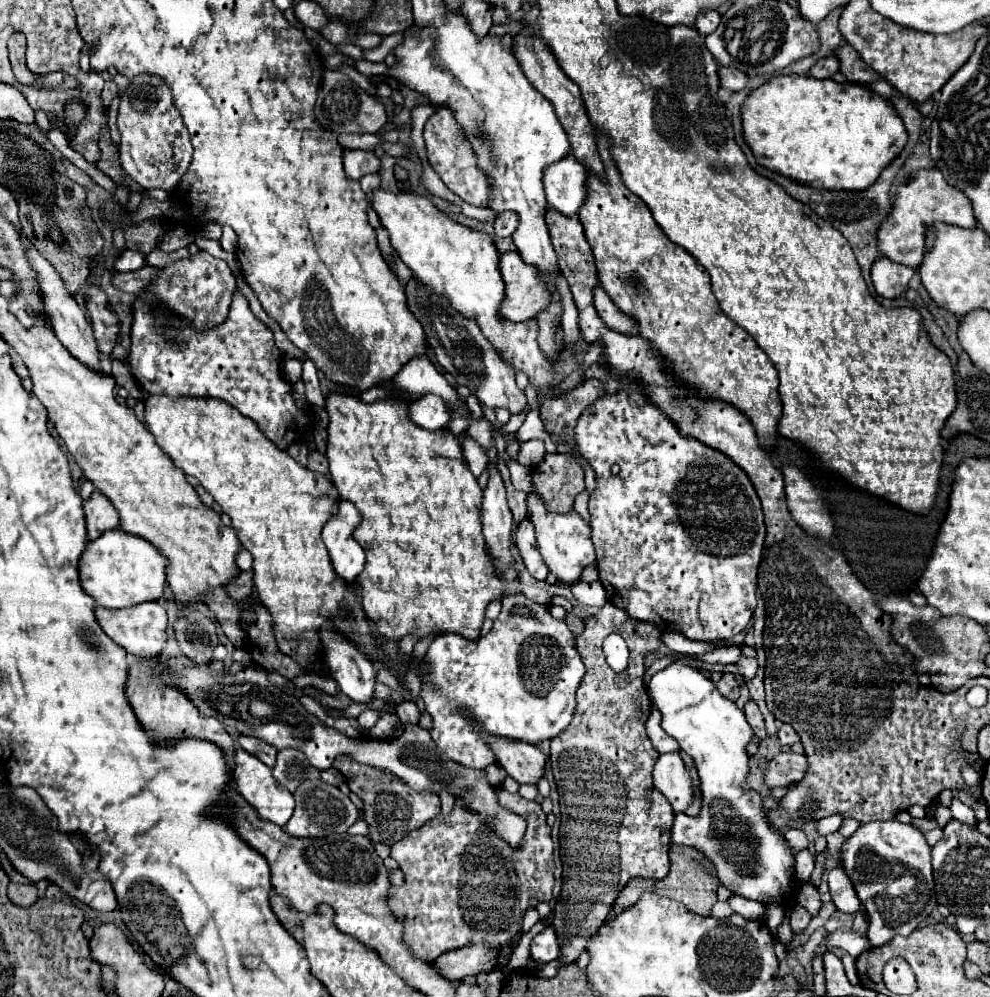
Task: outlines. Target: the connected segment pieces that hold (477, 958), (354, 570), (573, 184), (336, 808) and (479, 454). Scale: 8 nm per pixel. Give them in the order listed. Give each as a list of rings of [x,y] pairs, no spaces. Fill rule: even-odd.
[[[467,945],[431,961],[431,969],[447,977],[447,981],[461,981],[467,975],[491,971],[497,965],[497,951],[485,945]]]
[[[341,501],[339,511],[323,527],[323,543],[329,549],[329,557],[335,573],[345,581],[353,583],[365,567],[365,551],[353,539],[353,529],[359,525],[359,511],[353,503]]]
[[[573,155],[547,167],[543,177],[547,203],[567,217],[577,215],[589,193],[587,179],[587,169]]]
[[[321,779],[303,781],[295,791],[295,803],[295,813],[285,825],[285,831],[291,837],[327,837],[331,833],[345,833],[359,819],[359,809],[351,799]]]
[[[469,437],[463,439],[461,447],[463,447],[463,455],[465,455],[465,459],[467,459],[469,471],[471,471],[475,477],[479,477],[479,475],[485,471],[485,467],[487,467],[487,455],[485,455],[483,449],[481,449],[473,439],[469,439]]]

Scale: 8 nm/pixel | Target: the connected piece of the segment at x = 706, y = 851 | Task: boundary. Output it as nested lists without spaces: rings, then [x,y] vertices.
[[[671,663],[669,667],[657,671],[649,681],[649,695],[655,707],[663,715],[661,727],[665,729],[667,735],[677,739],[679,747],[687,755],[693,757],[701,781],[701,799],[703,799],[701,811],[697,817],[675,813],[675,821],[671,827],[671,841],[699,849],[715,865],[719,883],[723,887],[729,887],[735,895],[753,899],[765,907],[777,903],[779,907],[789,909],[795,903],[793,849],[787,843],[787,839],[781,835],[781,831],[771,829],[771,825],[767,825],[767,809],[763,807],[763,797],[747,785],[747,777],[749,777],[747,745],[753,741],[753,731],[745,719],[743,709],[739,709],[733,701],[725,699],[717,691],[715,683],[707,679],[701,671],[681,663]]]

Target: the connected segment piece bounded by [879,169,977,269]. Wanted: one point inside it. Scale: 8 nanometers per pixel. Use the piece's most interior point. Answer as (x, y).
(926, 199)

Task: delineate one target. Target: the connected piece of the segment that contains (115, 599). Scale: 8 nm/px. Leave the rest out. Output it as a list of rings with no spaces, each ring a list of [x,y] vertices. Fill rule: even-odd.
[[[113,529],[87,543],[79,561],[79,577],[85,593],[89,593],[97,605],[107,609],[133,607],[163,597],[167,583],[167,559],[149,541],[121,529]]]

